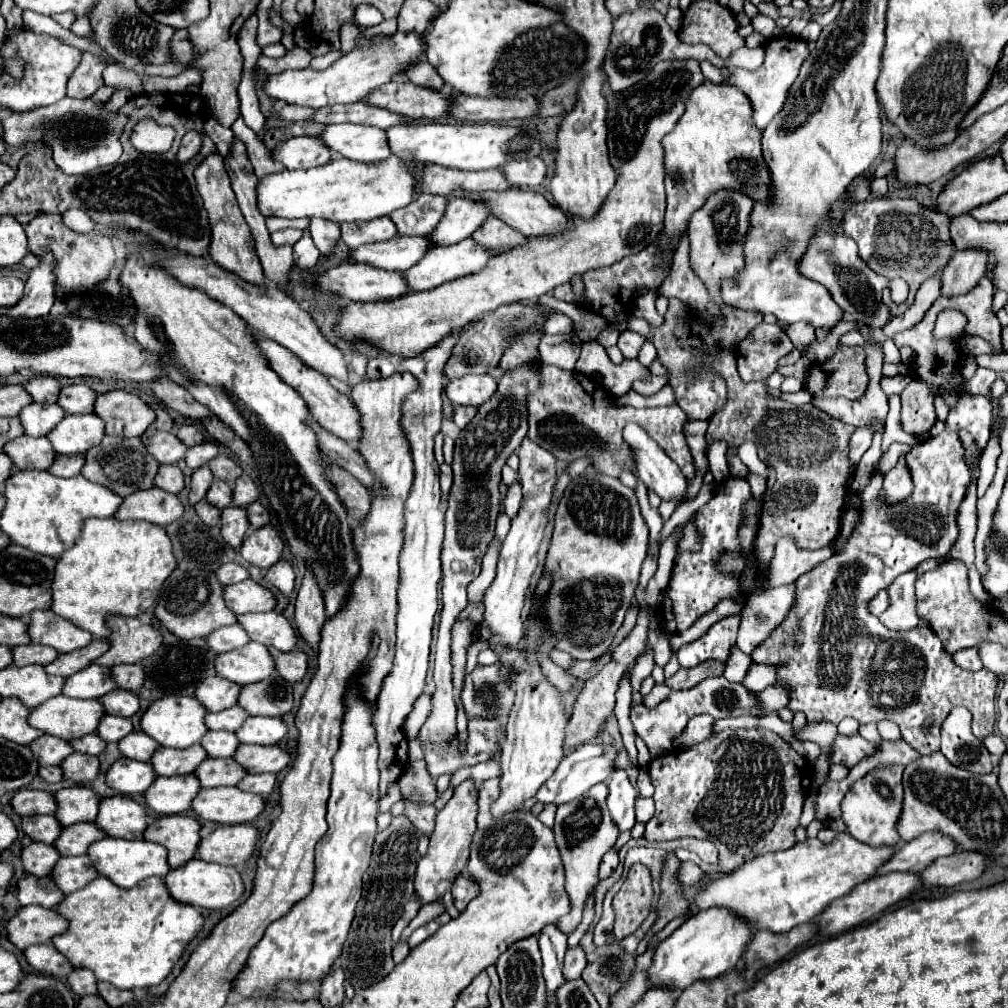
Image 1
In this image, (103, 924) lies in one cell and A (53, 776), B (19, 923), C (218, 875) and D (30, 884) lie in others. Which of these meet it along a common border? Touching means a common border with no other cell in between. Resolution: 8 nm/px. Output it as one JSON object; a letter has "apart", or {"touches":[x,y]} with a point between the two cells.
{"A":"apart","B":{"touches":[65,919]},"C":{"touches":[177,900]},"D":{"touches":[59,902]}}

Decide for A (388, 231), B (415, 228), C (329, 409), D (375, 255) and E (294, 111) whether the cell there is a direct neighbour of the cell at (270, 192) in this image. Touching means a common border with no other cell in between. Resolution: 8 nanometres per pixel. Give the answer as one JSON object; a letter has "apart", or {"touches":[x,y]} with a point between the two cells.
{"A":{"touches":[364,221]},"B":{"touches":[404,206]},"C":"apart","D":"apart","E":"apart"}

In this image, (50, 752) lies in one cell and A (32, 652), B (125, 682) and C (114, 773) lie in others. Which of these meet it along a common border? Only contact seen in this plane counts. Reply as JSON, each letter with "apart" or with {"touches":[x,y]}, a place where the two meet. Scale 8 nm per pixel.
{"A":"apart","B":"apart","C":"apart"}

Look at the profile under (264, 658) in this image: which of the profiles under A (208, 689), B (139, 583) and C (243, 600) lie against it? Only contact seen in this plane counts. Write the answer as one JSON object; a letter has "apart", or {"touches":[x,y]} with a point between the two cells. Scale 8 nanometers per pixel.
{"A":{"touches":[228,680]},"B":"apart","C":"apart"}

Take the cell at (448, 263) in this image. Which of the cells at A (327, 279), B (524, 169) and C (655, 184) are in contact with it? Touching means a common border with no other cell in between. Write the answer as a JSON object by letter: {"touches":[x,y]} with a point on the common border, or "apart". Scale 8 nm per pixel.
{"A":{"touches":[407,281]},"B":"apart","C":{"touches":[454,279]}}

